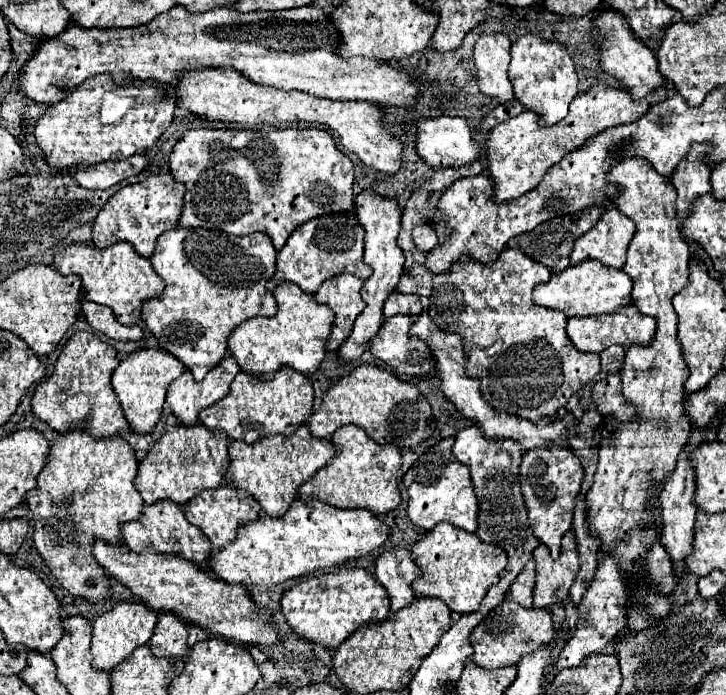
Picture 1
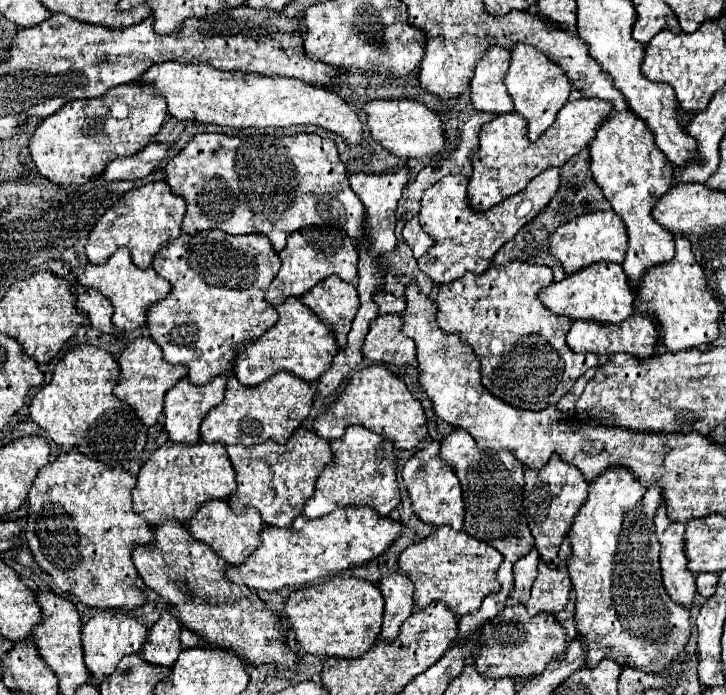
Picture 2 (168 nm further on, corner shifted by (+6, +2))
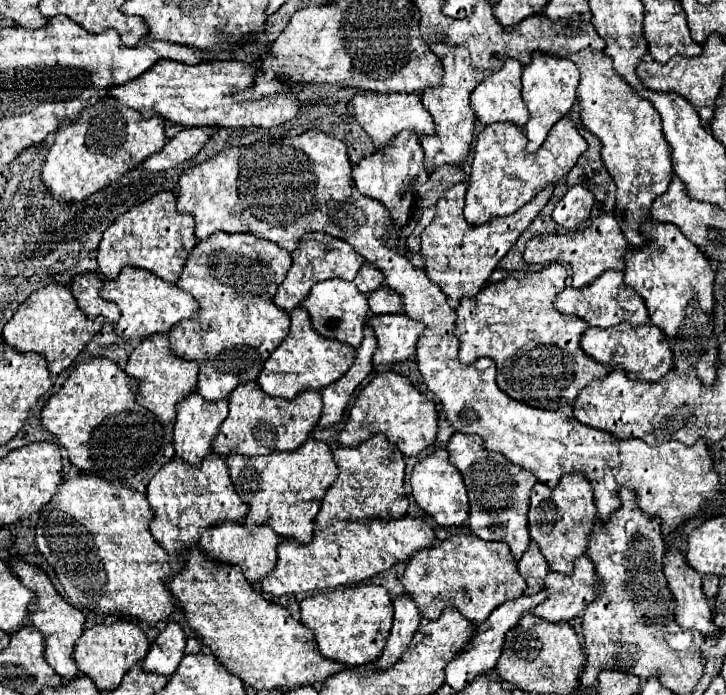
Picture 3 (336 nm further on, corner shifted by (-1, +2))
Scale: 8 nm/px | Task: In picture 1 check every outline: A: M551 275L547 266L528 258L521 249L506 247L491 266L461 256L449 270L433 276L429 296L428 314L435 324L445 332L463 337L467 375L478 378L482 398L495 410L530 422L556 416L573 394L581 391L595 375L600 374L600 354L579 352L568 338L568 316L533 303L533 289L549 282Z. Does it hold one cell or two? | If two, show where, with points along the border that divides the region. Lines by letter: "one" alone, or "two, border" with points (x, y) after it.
A: one

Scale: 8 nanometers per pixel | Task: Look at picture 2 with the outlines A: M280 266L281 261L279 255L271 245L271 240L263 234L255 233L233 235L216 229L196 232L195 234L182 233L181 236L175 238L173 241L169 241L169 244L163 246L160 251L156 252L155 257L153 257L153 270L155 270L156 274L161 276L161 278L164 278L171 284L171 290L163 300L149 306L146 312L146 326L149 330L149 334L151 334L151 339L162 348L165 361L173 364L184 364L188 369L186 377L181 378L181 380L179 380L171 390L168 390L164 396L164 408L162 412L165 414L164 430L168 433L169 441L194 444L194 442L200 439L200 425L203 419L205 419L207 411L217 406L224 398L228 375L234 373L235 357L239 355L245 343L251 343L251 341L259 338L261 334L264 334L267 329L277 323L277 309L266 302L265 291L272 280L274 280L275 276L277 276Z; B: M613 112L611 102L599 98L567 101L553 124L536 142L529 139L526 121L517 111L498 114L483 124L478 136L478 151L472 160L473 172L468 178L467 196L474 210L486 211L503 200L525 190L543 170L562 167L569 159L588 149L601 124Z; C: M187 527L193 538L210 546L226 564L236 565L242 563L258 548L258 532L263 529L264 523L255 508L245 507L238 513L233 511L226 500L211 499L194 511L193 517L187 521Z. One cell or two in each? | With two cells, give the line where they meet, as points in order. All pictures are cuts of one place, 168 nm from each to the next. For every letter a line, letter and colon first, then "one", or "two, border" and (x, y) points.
A: two, border (227, 375), (225, 373), (218, 373), (203, 385), (196, 385), (185, 377)
B: one
C: one

